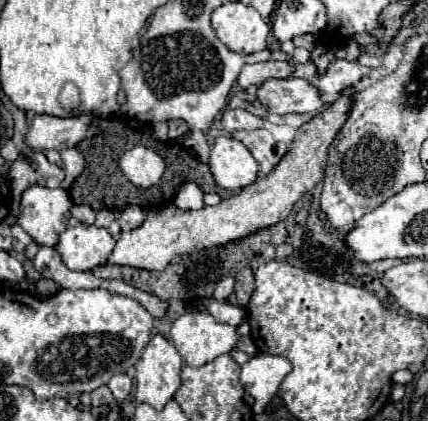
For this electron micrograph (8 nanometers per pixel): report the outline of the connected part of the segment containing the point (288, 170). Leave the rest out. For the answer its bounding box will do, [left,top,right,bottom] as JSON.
[108,88,354,270]

